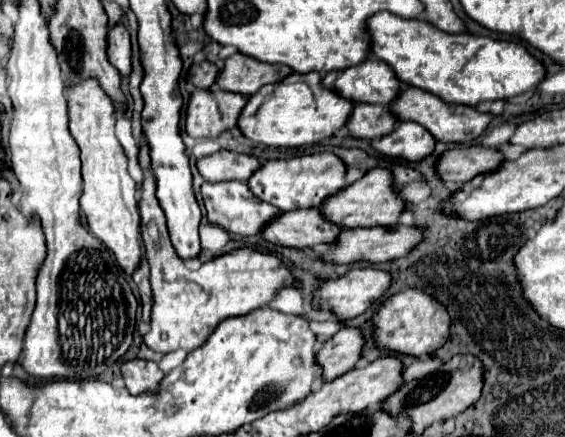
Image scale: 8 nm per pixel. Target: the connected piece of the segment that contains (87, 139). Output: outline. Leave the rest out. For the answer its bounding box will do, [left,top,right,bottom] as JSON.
[66,81,142,275]

